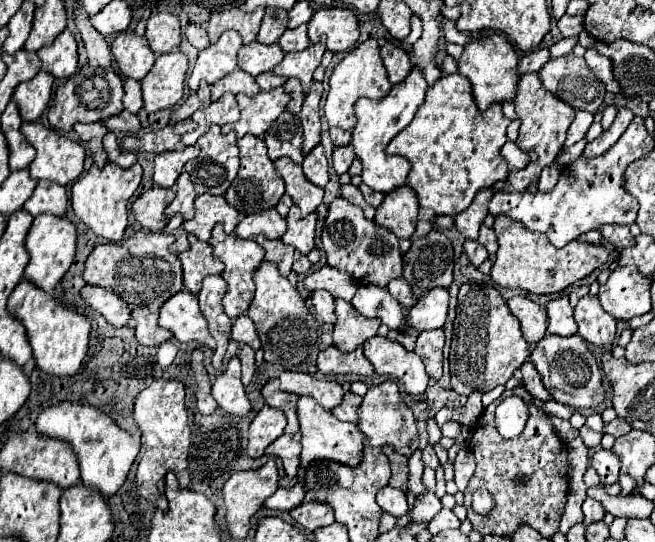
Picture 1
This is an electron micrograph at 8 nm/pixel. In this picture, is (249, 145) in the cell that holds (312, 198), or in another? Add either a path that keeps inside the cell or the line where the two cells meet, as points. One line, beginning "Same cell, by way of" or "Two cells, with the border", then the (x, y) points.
Two cells, with the border (273, 162), (276, 171), (284, 180), (285, 194)

